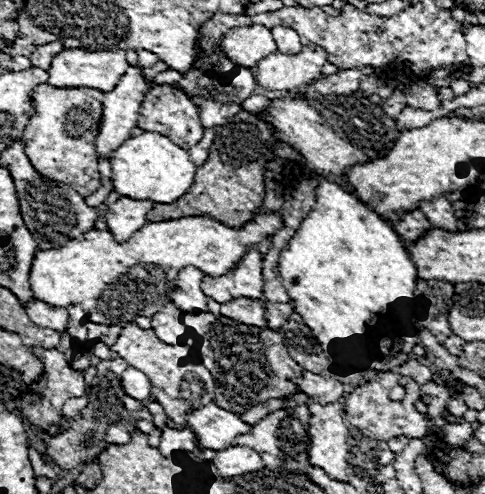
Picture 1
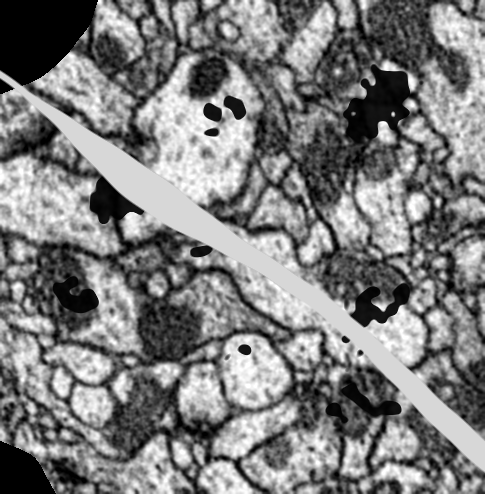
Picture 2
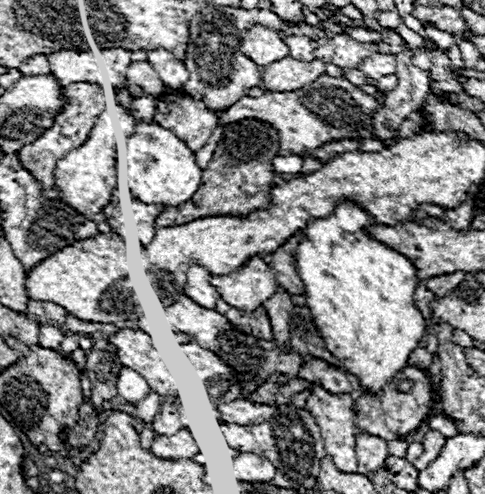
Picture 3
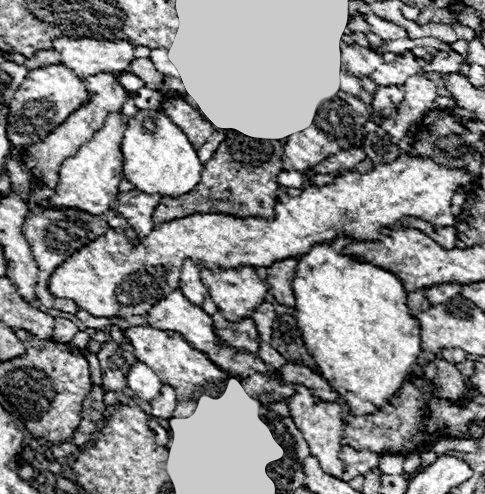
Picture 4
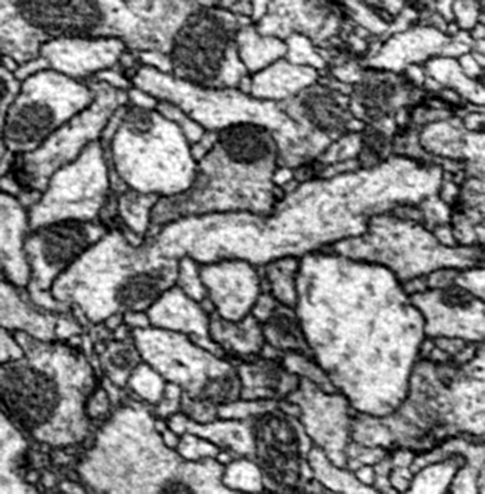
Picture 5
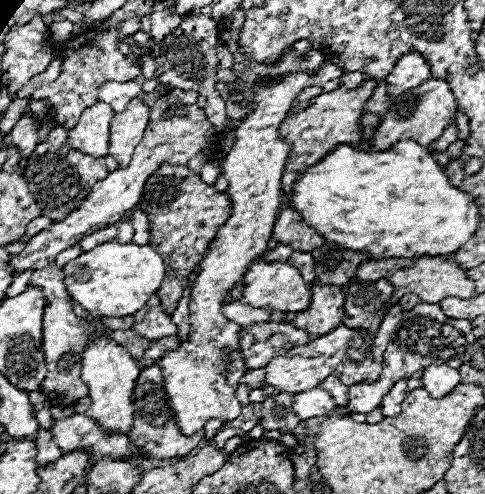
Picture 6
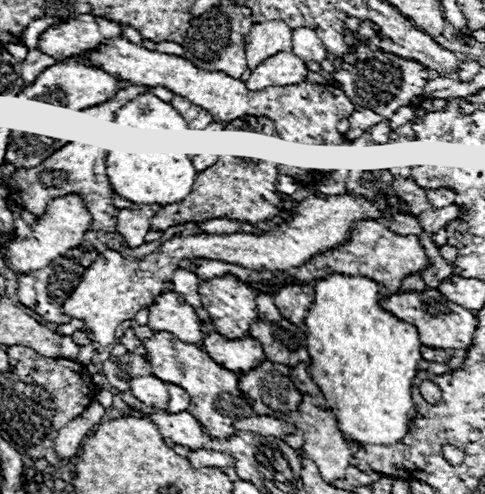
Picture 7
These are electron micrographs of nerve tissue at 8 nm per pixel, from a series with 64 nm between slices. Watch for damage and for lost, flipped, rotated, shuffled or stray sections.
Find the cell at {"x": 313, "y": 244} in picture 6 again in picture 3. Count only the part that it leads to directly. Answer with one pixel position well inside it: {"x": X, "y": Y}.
{"x": 283, "y": 263}

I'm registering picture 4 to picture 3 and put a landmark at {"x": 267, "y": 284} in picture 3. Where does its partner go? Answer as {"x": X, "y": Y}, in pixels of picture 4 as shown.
{"x": 257, "y": 293}

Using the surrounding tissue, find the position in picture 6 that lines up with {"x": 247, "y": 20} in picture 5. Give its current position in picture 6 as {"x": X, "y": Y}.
{"x": 60, "y": 126}

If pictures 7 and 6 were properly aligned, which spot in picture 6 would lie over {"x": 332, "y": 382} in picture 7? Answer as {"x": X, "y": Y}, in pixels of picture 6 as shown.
{"x": 392, "y": 243}

